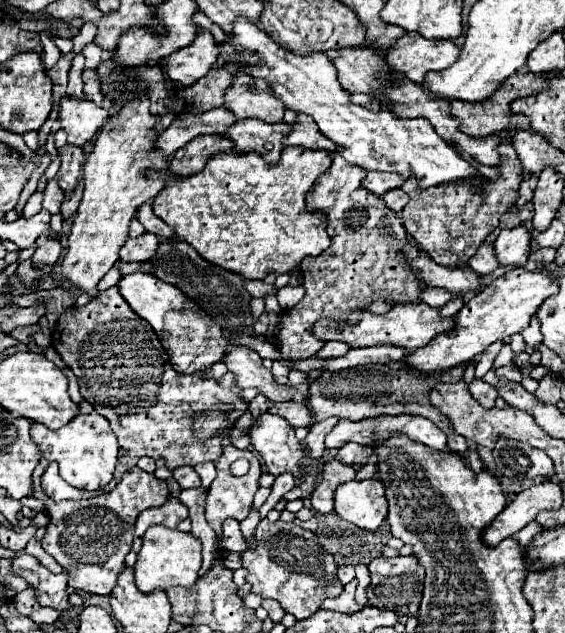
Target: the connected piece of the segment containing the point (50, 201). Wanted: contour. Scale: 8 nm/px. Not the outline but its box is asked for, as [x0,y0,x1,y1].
[42,177,64,215]

